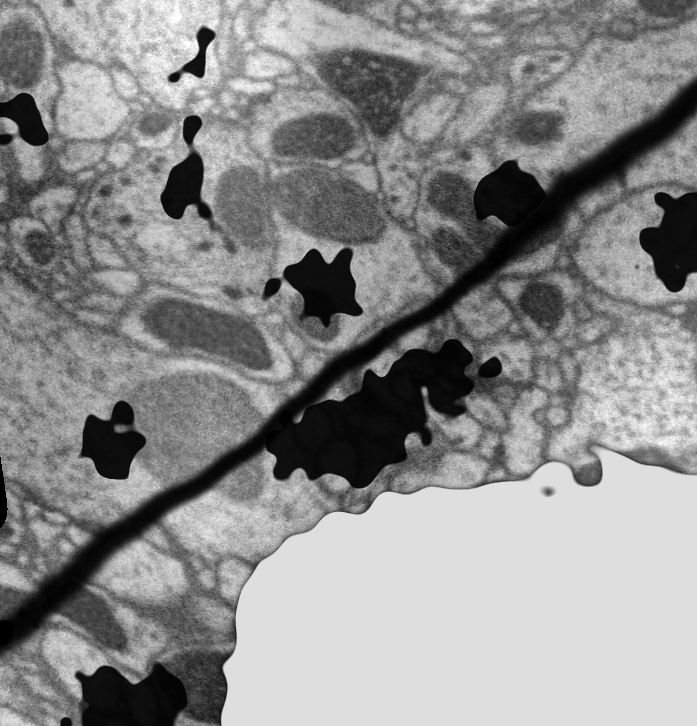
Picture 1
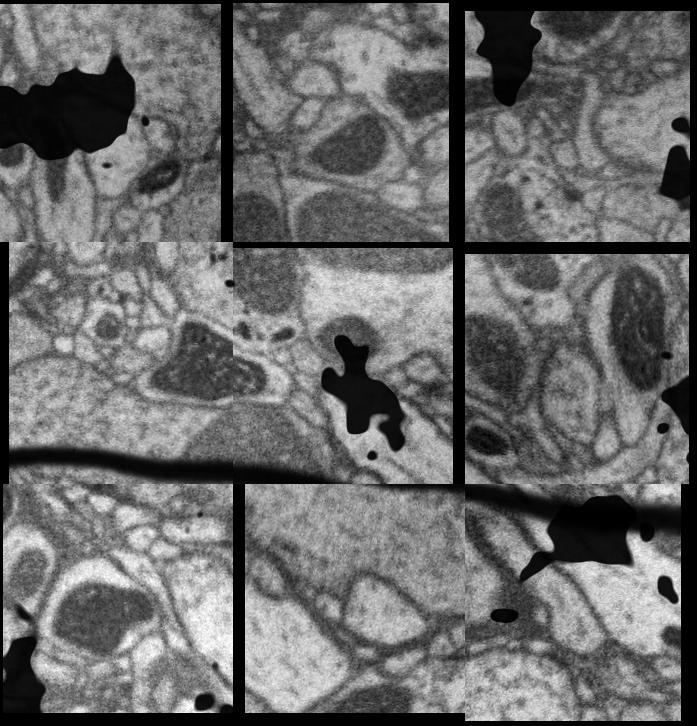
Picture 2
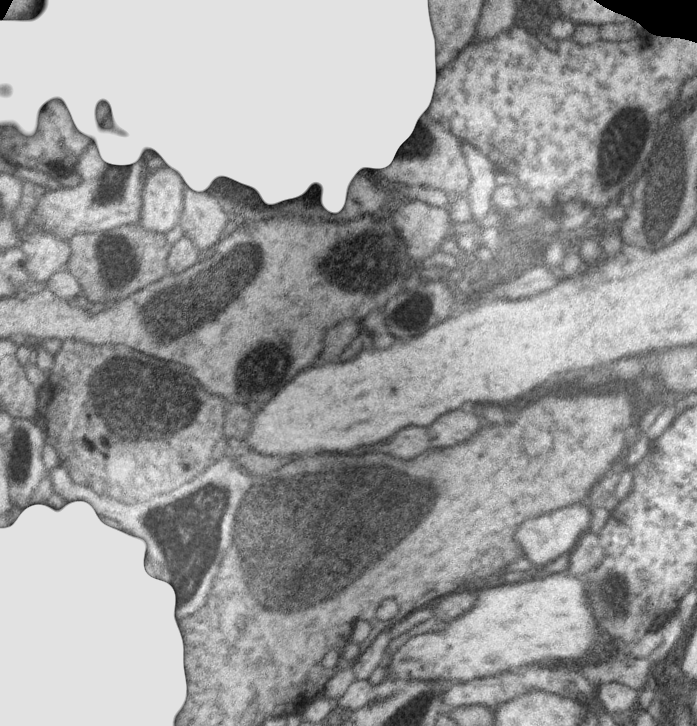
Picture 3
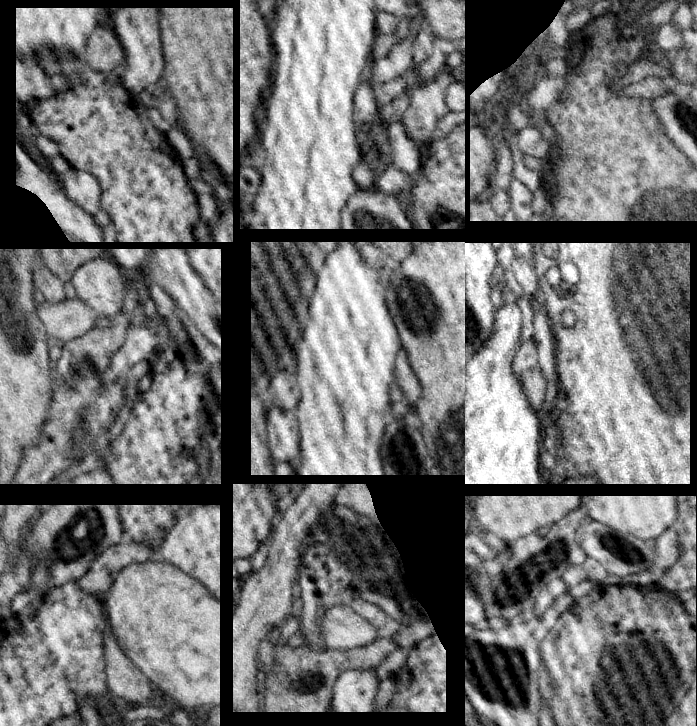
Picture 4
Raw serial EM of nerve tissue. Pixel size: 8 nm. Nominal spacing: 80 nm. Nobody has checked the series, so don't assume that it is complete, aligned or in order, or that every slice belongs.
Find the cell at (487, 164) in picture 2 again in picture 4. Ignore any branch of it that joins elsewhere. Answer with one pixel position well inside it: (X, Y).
(69, 320)

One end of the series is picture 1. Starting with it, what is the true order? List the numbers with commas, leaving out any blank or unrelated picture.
1, 2, 3, 4

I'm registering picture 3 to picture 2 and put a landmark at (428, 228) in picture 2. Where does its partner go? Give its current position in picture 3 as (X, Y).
(221, 253)

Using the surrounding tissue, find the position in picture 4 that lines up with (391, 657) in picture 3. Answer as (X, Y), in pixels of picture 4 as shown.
(520, 303)

